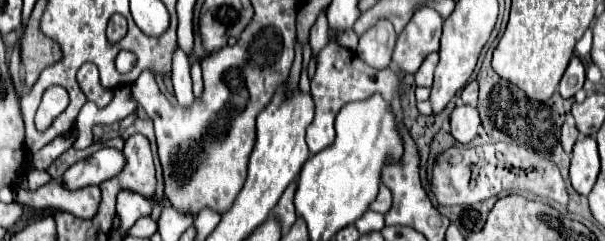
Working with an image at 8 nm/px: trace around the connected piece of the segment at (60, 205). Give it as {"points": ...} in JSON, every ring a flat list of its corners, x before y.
{"points":[[51,179,35,193,17,189,17,201,23,203,25,207,63,209,63,211,71,211,75,217,81,219,91,219,97,213,99,199,101,199,99,187,89,185,81,189,67,189,61,179]]}

